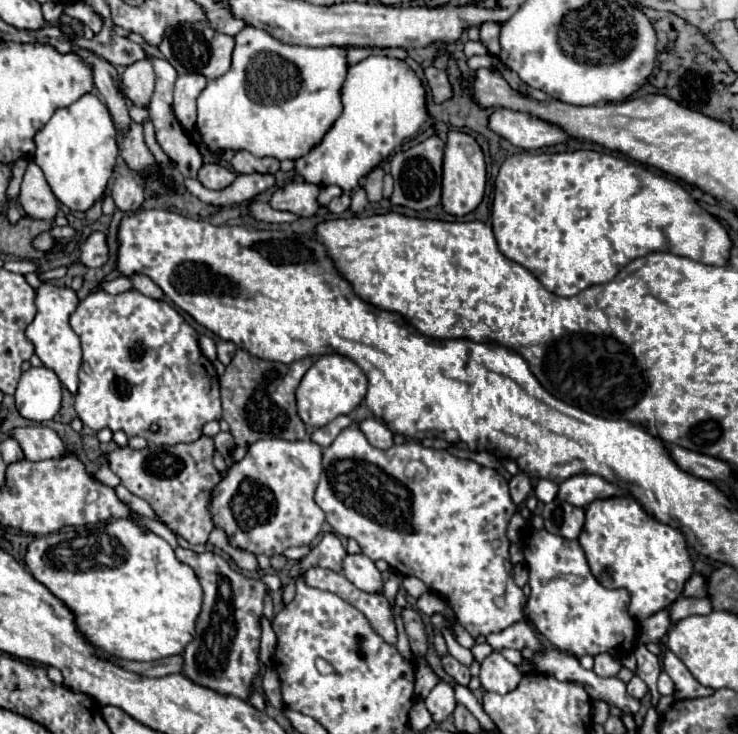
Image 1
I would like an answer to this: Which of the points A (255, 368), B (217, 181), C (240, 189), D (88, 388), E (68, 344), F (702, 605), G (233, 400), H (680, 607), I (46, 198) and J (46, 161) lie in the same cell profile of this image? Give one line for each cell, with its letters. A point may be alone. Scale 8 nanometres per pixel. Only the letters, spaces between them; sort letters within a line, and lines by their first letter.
A G
B
C
D
E
F H
I
J

